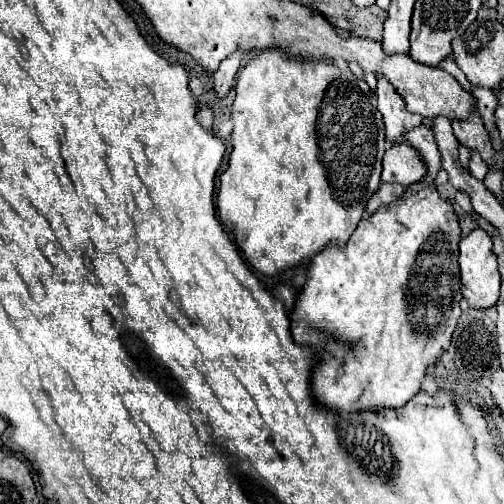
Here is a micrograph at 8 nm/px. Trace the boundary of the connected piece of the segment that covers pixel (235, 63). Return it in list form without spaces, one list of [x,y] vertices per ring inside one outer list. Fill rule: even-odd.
[[[235,52],[229,58],[225,58],[219,66],[219,70],[213,74],[213,90],[217,94],[217,98],[225,98],[233,86],[233,80],[237,76],[237,70],[241,68],[245,54],[243,52]]]

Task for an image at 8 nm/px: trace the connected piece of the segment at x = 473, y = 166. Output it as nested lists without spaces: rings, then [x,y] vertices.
[[[471,150],[471,158],[469,158],[469,172],[471,172],[471,176],[475,176],[477,180],[483,180],[485,178],[485,174],[489,172],[489,166],[487,166],[487,162],[479,156],[479,152],[475,152],[475,150]]]

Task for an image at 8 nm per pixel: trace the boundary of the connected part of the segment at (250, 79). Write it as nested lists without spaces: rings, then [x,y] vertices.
[[[263,50],[253,60],[247,62],[247,66],[241,68],[237,84],[235,84],[235,102],[231,110],[233,120],[233,132],[231,132],[231,146],[233,152],[229,154],[229,166],[219,176],[219,192],[217,192],[217,212],[221,224],[233,232],[235,244],[241,248],[247,262],[261,272],[263,276],[275,276],[289,268],[299,266],[303,260],[319,254],[323,248],[327,248],[331,242],[337,242],[337,246],[343,246],[353,230],[357,228],[359,220],[363,218],[363,212],[367,208],[367,200],[371,194],[377,192],[381,184],[381,158],[385,154],[385,132],[383,132],[383,118],[377,110],[377,96],[371,92],[365,80],[359,80],[351,74],[347,64],[321,64],[321,60],[303,60],[285,54],[283,50]]]

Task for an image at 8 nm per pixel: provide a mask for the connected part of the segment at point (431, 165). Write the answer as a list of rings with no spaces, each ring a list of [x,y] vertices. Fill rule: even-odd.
[[[423,126],[423,128],[413,128],[405,134],[405,140],[419,152],[425,168],[427,168],[427,174],[425,174],[425,182],[427,184],[433,184],[437,172],[441,170],[441,156],[439,156],[439,148],[435,144],[435,136],[433,132]]]

